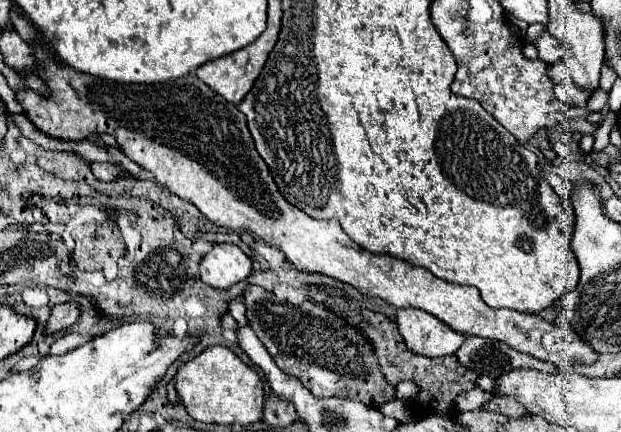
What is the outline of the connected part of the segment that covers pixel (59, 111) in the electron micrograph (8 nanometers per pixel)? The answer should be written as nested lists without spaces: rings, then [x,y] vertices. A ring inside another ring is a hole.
[[[34,47],[34,53],[42,65],[42,69],[38,69],[36,73],[50,87],[50,97],[42,99],[30,89],[16,91],[16,97],[22,103],[22,109],[26,111],[26,115],[44,133],[52,137],[62,137],[62,139],[74,139],[74,141],[82,141],[94,133],[112,135],[122,147],[124,155],[132,159],[134,163],[138,163],[140,167],[154,173],[156,181],[162,187],[170,189],[170,193],[196,205],[218,227],[226,227],[230,231],[246,229],[248,233],[254,233],[262,237],[266,243],[282,249],[288,261],[302,273],[328,275],[332,279],[338,279],[342,283],[348,283],[360,289],[360,293],[364,295],[380,297],[394,307],[416,307],[416,309],[428,311],[430,315],[442,319],[442,323],[446,323],[448,327],[452,327],[454,331],[462,335],[476,335],[476,337],[486,337],[494,341],[504,341],[506,345],[510,345],[512,349],[520,353],[528,353],[540,361],[552,363],[560,373],[570,373],[574,361],[580,361],[586,365],[596,363],[598,353],[590,349],[574,333],[574,329],[568,323],[556,325],[532,313],[518,313],[512,309],[492,309],[480,299],[480,293],[476,287],[446,283],[438,279],[436,275],[432,275],[430,271],[424,271],[422,267],[412,267],[410,263],[402,259],[396,259],[384,253],[374,255],[362,247],[358,249],[358,245],[342,231],[338,219],[316,221],[304,211],[300,211],[298,207],[290,205],[278,191],[268,171],[268,165],[262,161],[262,157],[256,151],[252,135],[246,127],[246,117],[238,111],[234,103],[228,103],[226,99],[222,99],[206,83],[202,83],[194,73],[180,79],[166,81],[166,83],[156,83],[156,85],[132,85],[132,83],[122,85],[116,81],[106,81],[106,79],[86,75],[72,67],[60,67],[40,47]]]

